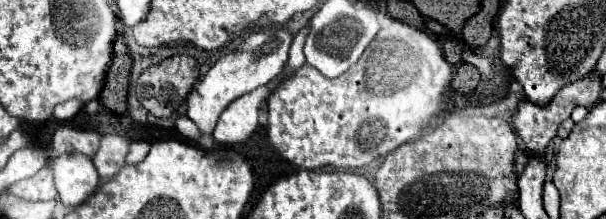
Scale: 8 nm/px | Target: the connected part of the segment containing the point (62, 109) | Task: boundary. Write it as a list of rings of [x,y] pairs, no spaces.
[[[71,99],[71,101],[65,101],[61,105],[55,107],[55,119],[71,119],[85,103],[83,101],[77,101],[77,99]]]

